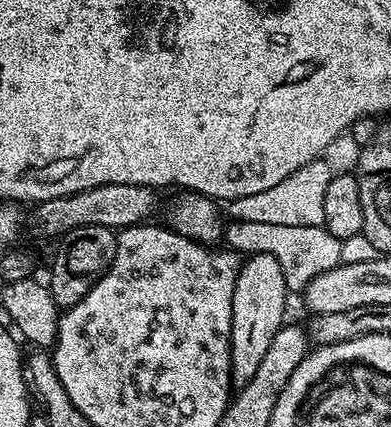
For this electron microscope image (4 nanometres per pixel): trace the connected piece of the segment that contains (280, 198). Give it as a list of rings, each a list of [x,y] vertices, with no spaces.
[[[327,160],[305,164],[300,170],[293,172],[293,176],[281,180],[281,184],[268,188],[266,192],[230,199],[226,203],[226,217],[236,222],[253,220],[256,224],[289,224],[289,228],[322,226],[325,220],[325,188],[329,188],[332,173],[333,167]]]

